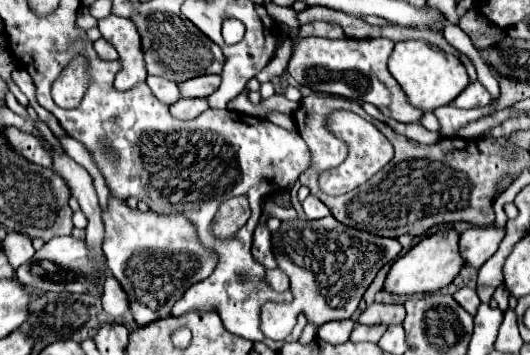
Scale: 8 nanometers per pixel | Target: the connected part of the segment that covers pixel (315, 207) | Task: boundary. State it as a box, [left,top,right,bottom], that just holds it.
[302,194,330,220]

